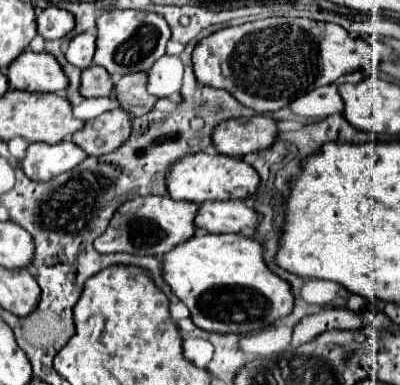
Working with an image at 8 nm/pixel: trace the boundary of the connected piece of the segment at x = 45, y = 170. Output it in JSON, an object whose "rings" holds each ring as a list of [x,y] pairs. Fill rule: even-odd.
{"rings":[[[72,139],[56,145],[32,143],[26,149],[24,159],[20,161],[20,169],[24,171],[24,175],[28,175],[28,179],[36,183],[46,183],[48,179],[54,179],[56,175],[80,165],[86,157],[86,151],[72,143]]]}

